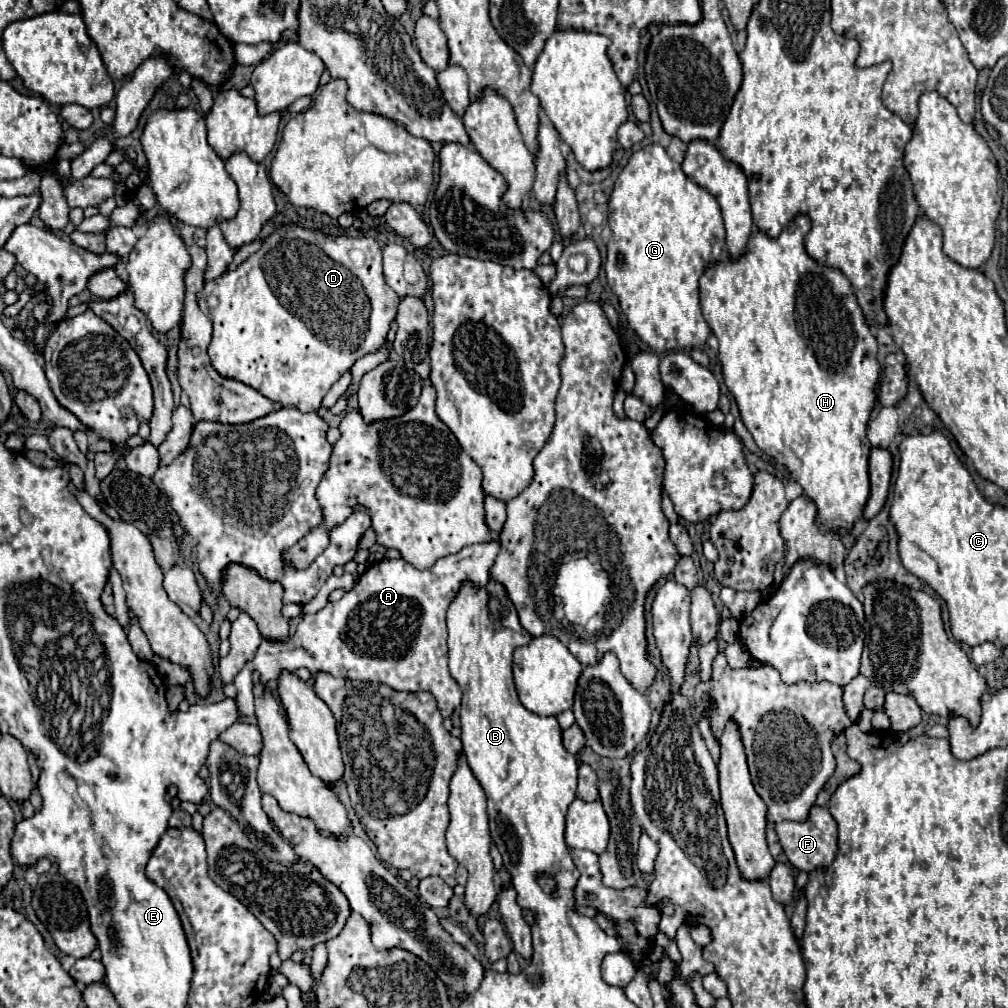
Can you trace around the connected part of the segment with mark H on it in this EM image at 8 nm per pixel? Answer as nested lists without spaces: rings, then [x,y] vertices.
[[[796,217],[792,219],[784,231],[780,233],[778,239],[770,239],[764,233],[752,233],[750,241],[748,241],[748,253],[742,255],[740,259],[730,259],[730,261],[720,261],[714,263],[706,269],[706,273],[700,277],[700,305],[702,305],[702,313],[704,319],[708,321],[708,325],[712,327],[712,333],[718,337],[720,341],[720,363],[722,363],[722,375],[724,375],[724,383],[730,389],[730,393],[734,395],[742,421],[746,425],[746,429],[752,433],[756,445],[770,457],[774,457],[778,463],[786,465],[786,469],[790,471],[790,475],[794,477],[794,481],[798,481],[806,493],[808,499],[814,501],[816,505],[816,525],[820,531],[834,531],[838,535],[852,531],[854,523],[862,519],[862,511],[864,505],[868,501],[870,495],[870,475],[868,475],[868,455],[870,455],[870,441],[866,439],[866,425],[872,413],[872,407],[876,403],[876,383],[880,379],[880,363],[876,359],[876,339],[872,337],[868,323],[862,315],[862,309],[858,307],[858,303],[854,301],[852,295],[852,285],[850,281],[834,267],[824,267],[818,265],[804,249],[804,237],[810,231],[810,221],[808,217]]]

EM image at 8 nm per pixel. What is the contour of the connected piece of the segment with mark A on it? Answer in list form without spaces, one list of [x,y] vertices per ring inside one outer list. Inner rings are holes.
[[[498,537],[490,543],[476,543],[460,549],[460,553],[442,557],[436,561],[430,569],[416,569],[408,565],[402,557],[400,559],[382,559],[368,567],[354,587],[344,593],[344,597],[336,603],[328,603],[322,611],[314,615],[304,615],[302,621],[296,627],[296,633],[288,637],[286,641],[274,641],[274,639],[262,639],[254,659],[250,659],[244,669],[234,677],[234,685],[238,689],[236,693],[236,707],[240,715],[254,715],[254,681],[252,675],[258,673],[260,681],[276,679],[282,669],[296,671],[300,667],[310,669],[312,673],[330,673],[334,677],[346,677],[354,681],[368,681],[368,683],[384,683],[394,691],[430,691],[444,717],[454,713],[454,709],[462,701],[460,685],[456,685],[454,677],[448,673],[448,647],[446,647],[446,611],[448,605],[456,599],[456,593],[460,589],[460,583],[472,581],[474,585],[486,585],[488,583],[488,571],[500,551]],[[264,651],[270,655],[274,665],[264,665]]]

